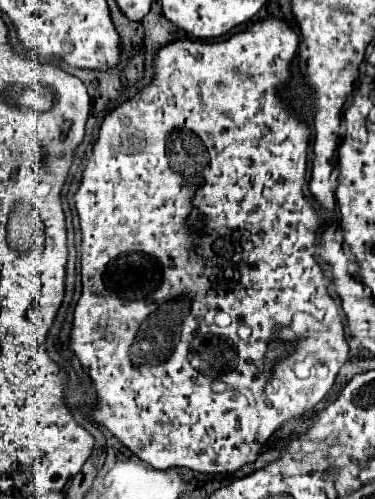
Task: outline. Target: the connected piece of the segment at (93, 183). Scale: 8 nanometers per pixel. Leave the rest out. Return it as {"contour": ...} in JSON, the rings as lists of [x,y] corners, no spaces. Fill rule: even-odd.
{"contour":[[[276,17],[258,21],[248,31],[236,33],[230,39],[218,43],[198,43],[192,39],[178,39],[174,43],[168,43],[156,55],[154,81],[148,87],[144,87],[136,97],[118,105],[110,115],[104,117],[100,125],[100,137],[94,143],[92,155],[88,157],[88,167],[82,175],[82,183],[74,195],[82,229],[82,297],[74,311],[70,347],[80,359],[82,367],[92,377],[92,383],[98,393],[98,405],[92,411],[94,421],[110,429],[112,435],[116,435],[134,455],[138,455],[142,461],[156,469],[188,467],[200,473],[226,473],[236,471],[246,463],[252,463],[260,453],[262,445],[284,421],[308,413],[326,397],[326,393],[334,385],[340,367],[348,359],[348,343],[344,337],[340,311],[336,307],[336,301],[328,293],[328,281],[322,275],[322,269],[314,259],[314,241],[320,217],[316,215],[316,211],[304,195],[306,149],[310,131],[306,129],[306,125],[298,121],[296,115],[290,113],[290,109],[280,101],[276,93],[278,85],[286,83],[290,77],[290,61],[296,49],[298,35]],[[218,311],[226,311],[232,317],[232,323],[224,329],[216,327],[214,323]],[[296,311],[306,311],[314,319],[334,319],[328,331],[318,333],[316,365],[308,365],[310,375],[300,377],[300,381],[272,381],[270,377],[266,377],[264,387],[258,387],[258,377],[252,377],[252,373],[242,373],[242,365],[256,365],[264,357],[264,335],[270,335],[272,323],[290,321],[290,317]],[[240,325],[248,325],[252,329],[252,335],[262,339],[252,339],[248,343],[242,341],[236,333]],[[328,343],[338,343],[338,351],[328,351]]]}

